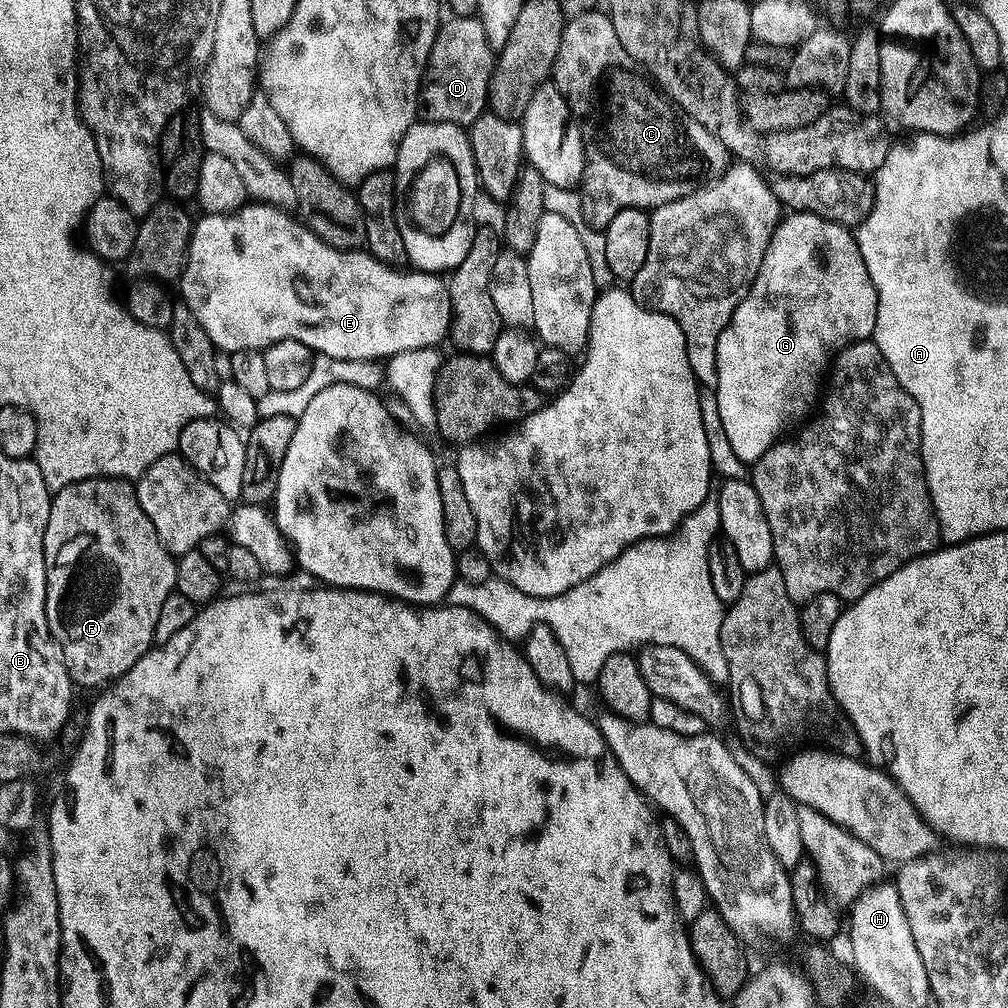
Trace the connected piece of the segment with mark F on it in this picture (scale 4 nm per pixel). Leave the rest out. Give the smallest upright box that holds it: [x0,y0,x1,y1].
[44,476,170,688]

